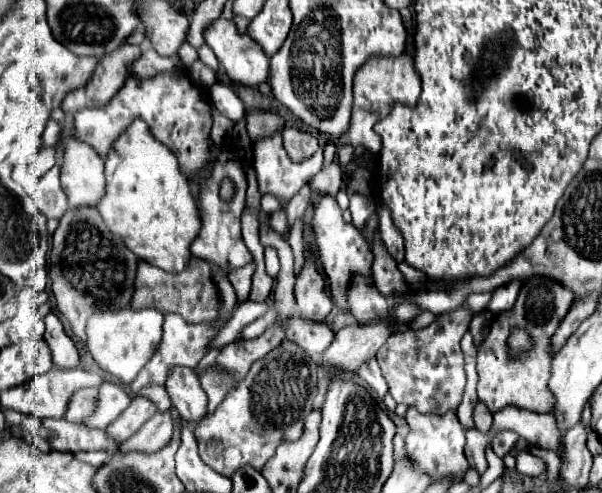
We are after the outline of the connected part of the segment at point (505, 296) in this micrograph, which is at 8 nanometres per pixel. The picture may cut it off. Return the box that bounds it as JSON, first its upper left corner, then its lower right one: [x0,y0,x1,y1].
[486,281,520,313]

